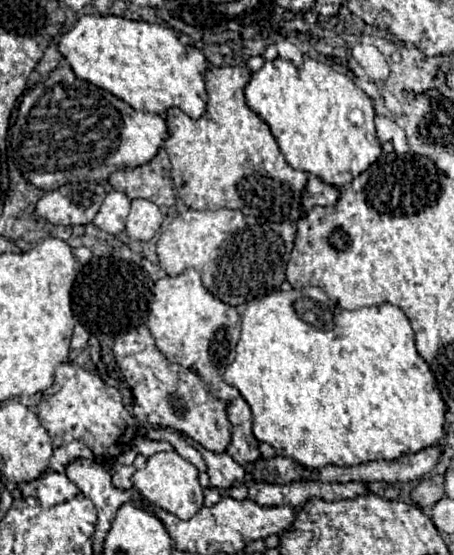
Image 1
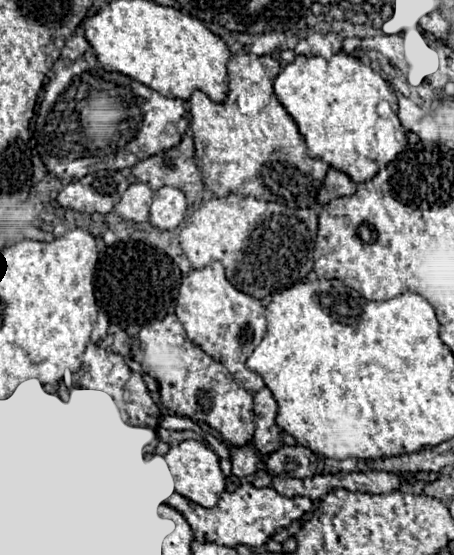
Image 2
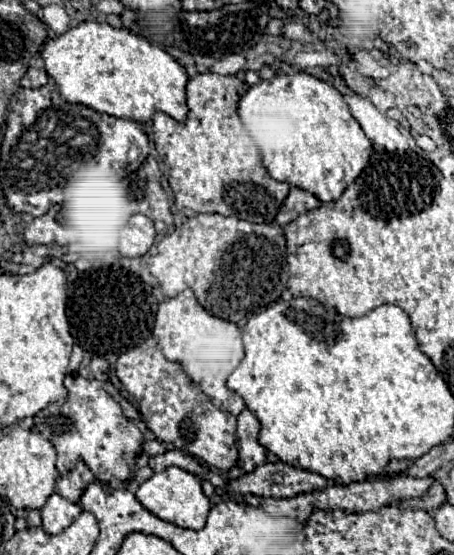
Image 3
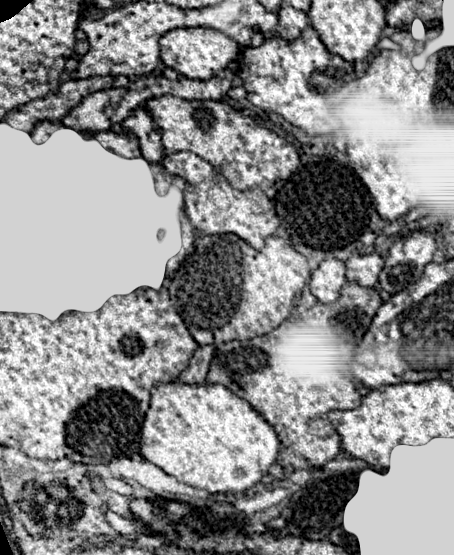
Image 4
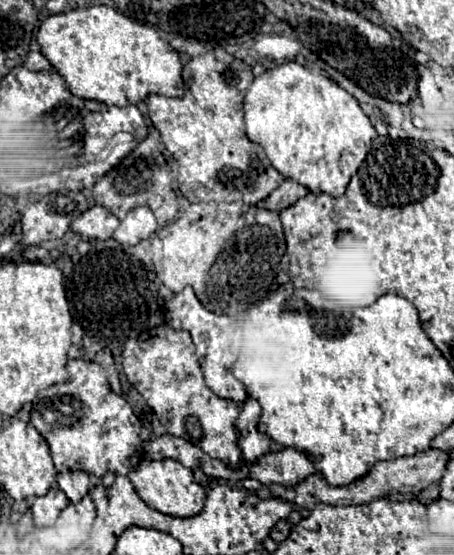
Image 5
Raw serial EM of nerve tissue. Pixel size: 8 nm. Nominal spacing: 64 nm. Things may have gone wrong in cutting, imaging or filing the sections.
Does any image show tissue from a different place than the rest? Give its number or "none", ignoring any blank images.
none

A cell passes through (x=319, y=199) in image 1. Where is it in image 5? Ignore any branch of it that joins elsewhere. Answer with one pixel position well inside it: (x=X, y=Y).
(x=286, y=195)

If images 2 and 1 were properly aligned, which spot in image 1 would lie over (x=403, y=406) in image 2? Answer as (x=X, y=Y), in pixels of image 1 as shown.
(x=380, y=414)

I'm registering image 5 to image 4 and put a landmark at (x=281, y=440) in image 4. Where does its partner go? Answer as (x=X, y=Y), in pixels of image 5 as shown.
(x=241, y=96)

